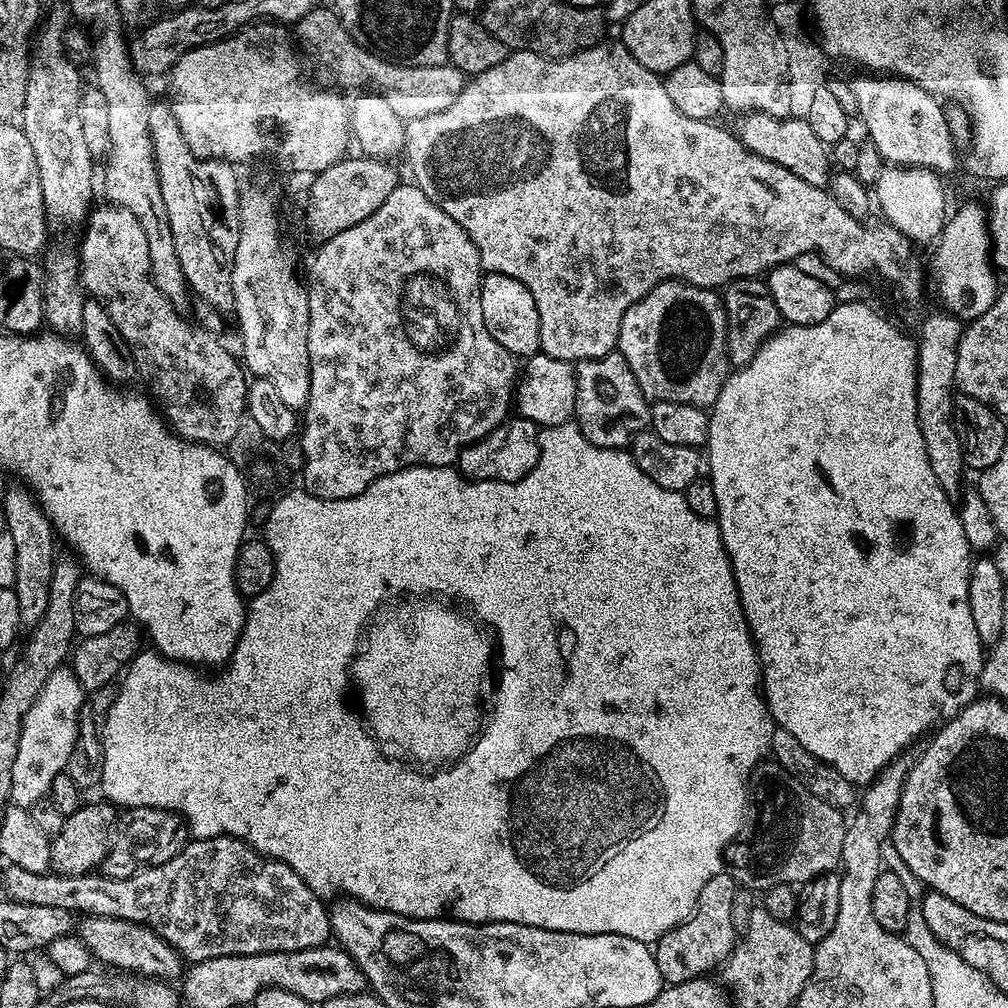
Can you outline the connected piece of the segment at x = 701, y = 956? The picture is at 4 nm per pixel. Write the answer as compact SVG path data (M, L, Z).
M722 870L702 886L698 894L696 904L692 908L692 913L680 923L676 928L671 928L666 934L662 934L654 945L660 979L665 985L681 984L687 980L698 980L712 974L712 971L719 969L728 956L736 948L738 939L738 928L736 932L736 892L738 885L733 878L731 871Z

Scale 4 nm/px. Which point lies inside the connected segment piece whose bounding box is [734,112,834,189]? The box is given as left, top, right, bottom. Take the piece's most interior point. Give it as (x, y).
(787, 142)

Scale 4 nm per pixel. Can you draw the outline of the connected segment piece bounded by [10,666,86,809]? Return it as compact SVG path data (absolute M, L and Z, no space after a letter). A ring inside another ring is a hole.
M71 667L56 668L46 678L34 706L26 710L24 725L18 738L18 754L12 771L11 803L18 808L31 809L38 798L49 795L55 778L68 768L72 751L76 748L76 735L80 732L82 709L86 693L72 673Z

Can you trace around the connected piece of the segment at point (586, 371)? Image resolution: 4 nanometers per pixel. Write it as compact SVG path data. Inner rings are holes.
M619 351L602 358L581 360L576 370L576 411L574 423L594 446L627 449L632 439L650 424L650 401L638 386L638 378L630 370L626 358Z

